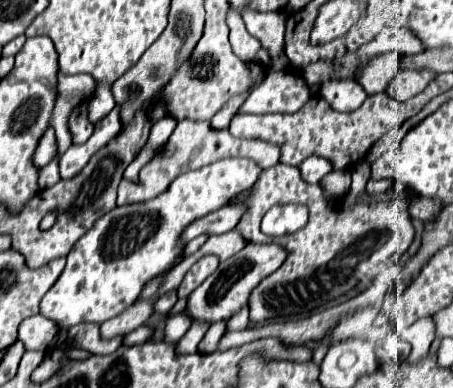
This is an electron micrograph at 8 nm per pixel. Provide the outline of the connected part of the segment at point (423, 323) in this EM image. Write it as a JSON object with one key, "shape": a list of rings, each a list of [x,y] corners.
{"shape":[[[431,317],[431,319],[419,319],[419,321],[413,323],[411,327],[407,327],[407,329],[403,331],[403,337],[405,337],[405,339],[411,343],[411,347],[413,347],[413,351],[411,351],[411,355],[409,355],[409,361],[415,361],[415,363],[417,363],[417,359],[423,357],[423,355],[429,351],[431,343],[433,343],[433,339],[435,339],[435,321],[433,321],[433,317]]]}

